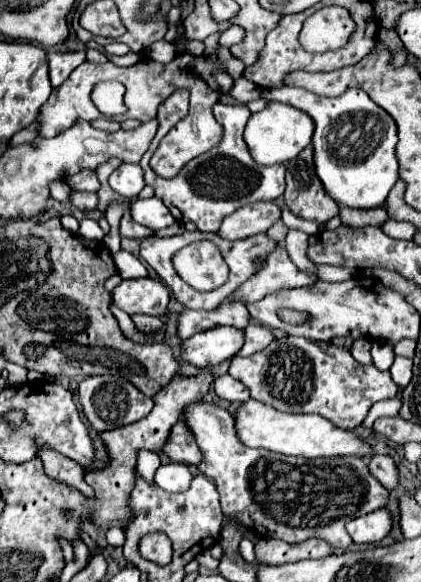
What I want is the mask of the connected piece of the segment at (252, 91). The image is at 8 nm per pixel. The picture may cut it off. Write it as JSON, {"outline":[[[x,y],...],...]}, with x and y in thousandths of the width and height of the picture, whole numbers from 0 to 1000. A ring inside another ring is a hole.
{"outline":[[[568,132],[568,136],[558,136],[558,149],[553,149],[549,163],[553,163],[568,177],[591,177],[591,174],[620,167],[620,153],[615,153],[610,146],[601,146],[601,143],[587,143],[587,136]]]}

